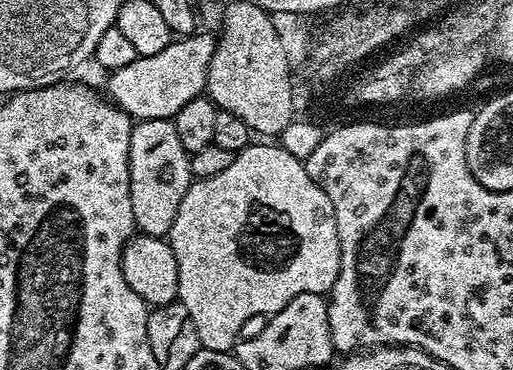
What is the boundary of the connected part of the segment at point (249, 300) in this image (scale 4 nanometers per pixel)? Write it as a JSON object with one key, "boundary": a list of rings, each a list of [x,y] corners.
{"boundary":[[[252,142],[245,150],[236,152],[235,161],[225,170],[221,170],[221,174],[213,174],[213,178],[204,180],[192,179],[185,198],[181,198],[181,207],[177,210],[177,218],[173,218],[169,243],[177,258],[178,303],[183,304],[185,310],[189,310],[189,318],[193,318],[193,326],[197,326],[197,338],[200,345],[218,352],[231,352],[240,335],[238,332],[254,316],[263,316],[262,318],[274,316],[286,304],[293,302],[293,298],[297,298],[297,294],[323,296],[330,293],[332,286],[337,282],[339,273],[339,239],[337,238],[337,218],[333,214],[333,202],[329,202],[325,190],[321,190],[321,186],[317,186],[317,182],[313,182],[313,178],[309,178],[306,163],[293,158],[293,154],[289,154],[289,150],[285,150],[275,142]]]}

